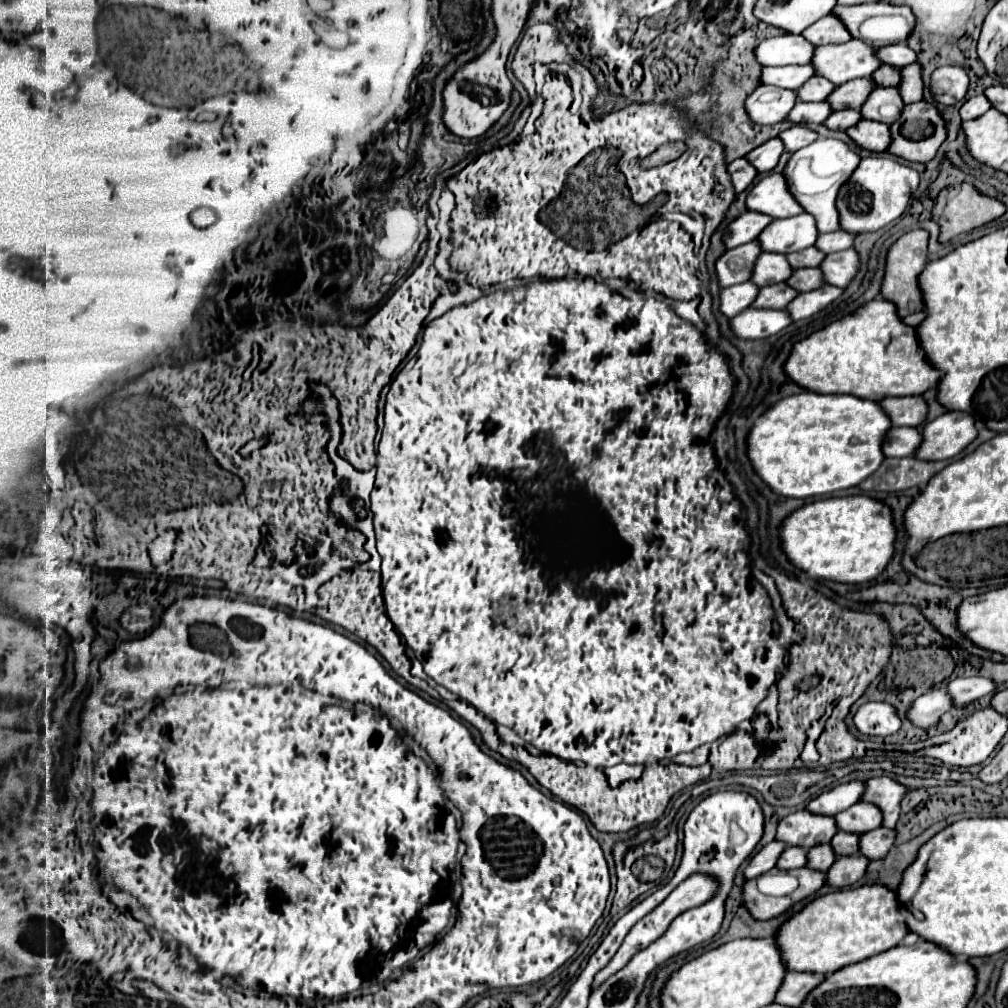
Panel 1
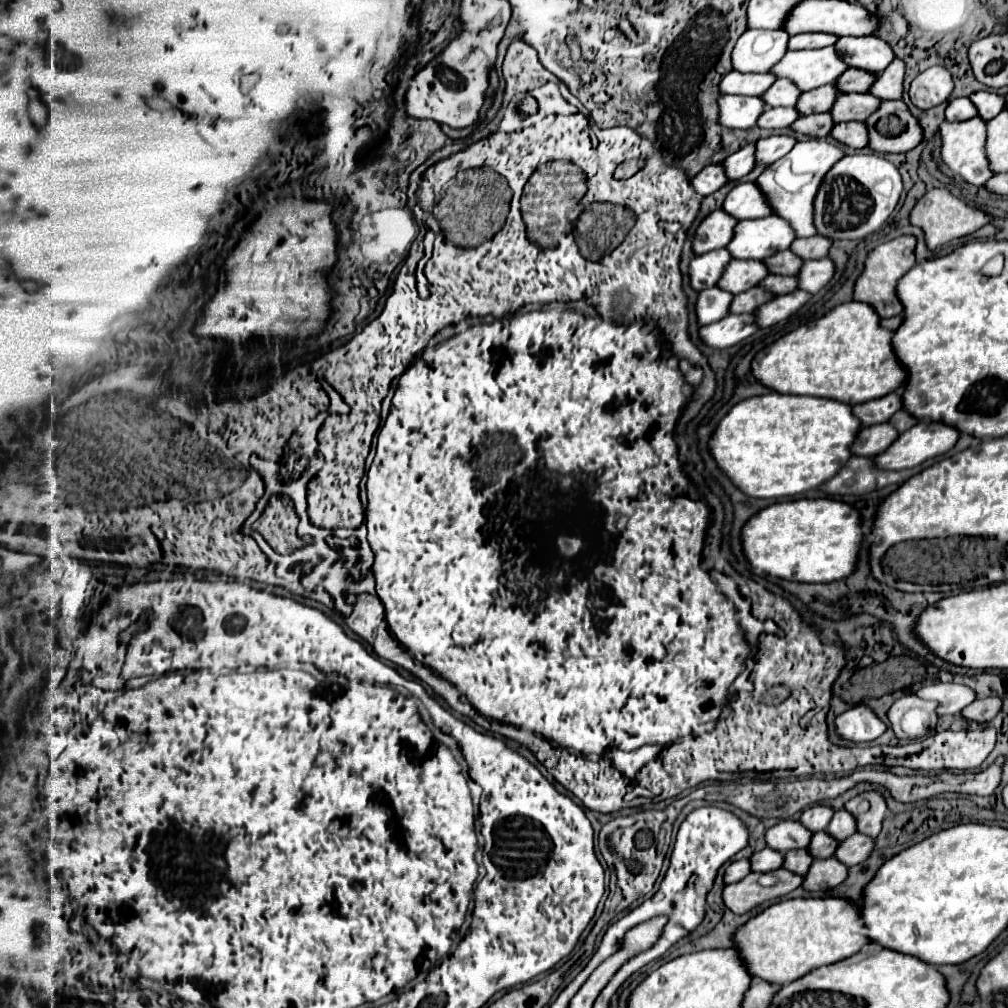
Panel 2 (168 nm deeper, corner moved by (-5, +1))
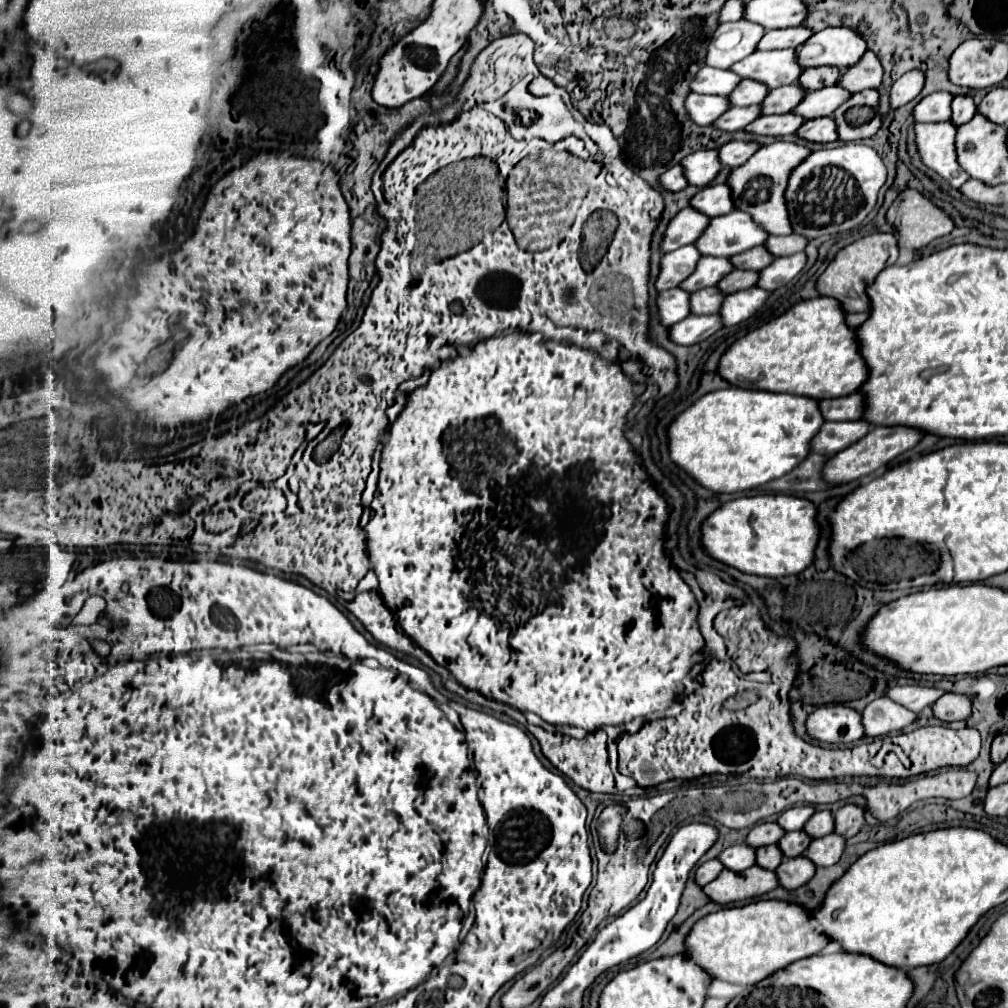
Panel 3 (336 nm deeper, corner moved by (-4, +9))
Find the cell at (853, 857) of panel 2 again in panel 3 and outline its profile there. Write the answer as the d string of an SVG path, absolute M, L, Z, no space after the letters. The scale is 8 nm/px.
M828 834L824 838L816 838L808 850L804 852L816 866L832 866L840 860L846 848L846 838L842 834Z

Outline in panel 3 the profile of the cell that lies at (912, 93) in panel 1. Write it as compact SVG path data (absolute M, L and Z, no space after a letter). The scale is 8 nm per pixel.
M868 52L862 56L862 60L856 66L844 70L838 86L844 86L846 90L852 92L862 92L866 88L878 90L882 86L882 76L884 76L884 68L880 56Z

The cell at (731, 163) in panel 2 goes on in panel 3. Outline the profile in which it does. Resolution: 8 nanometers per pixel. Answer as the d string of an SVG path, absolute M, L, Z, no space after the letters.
M698 150L682 160L686 168L686 178L692 186L708 186L716 174L722 170L718 150Z

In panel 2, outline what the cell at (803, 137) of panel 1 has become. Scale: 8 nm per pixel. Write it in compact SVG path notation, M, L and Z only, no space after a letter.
M769 136L755 142L755 164L771 164L785 156L795 144L793 136Z

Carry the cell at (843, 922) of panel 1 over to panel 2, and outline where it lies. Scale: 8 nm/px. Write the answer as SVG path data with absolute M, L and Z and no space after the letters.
M797 898L797 900L783 900L779 904L773 904L765 908L761 914L749 918L743 926L739 926L733 932L733 942L739 958L743 960L745 968L753 978L761 978L769 984L789 984L801 974L807 974L809 970L817 966L827 966L839 960L845 960L853 956L861 946L869 944L865 926L861 924L859 906L855 902L843 900L843 898Z

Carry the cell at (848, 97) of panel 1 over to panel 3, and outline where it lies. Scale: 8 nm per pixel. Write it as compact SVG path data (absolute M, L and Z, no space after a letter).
M800 84L792 86L780 86L768 94L768 98L762 104L762 114L786 114L792 112L792 106L804 98L804 88Z

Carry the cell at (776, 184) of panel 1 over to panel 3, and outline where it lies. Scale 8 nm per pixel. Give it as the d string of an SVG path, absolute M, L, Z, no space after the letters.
M714 184L714 186L702 188L692 198L692 206L696 210L708 214L710 218L724 216L724 214L728 214L728 212L732 212L736 208L736 204L732 202L732 194L730 194L728 184Z

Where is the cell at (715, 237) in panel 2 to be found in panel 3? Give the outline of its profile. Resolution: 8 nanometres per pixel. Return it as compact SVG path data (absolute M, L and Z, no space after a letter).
M692 206L680 210L676 214L676 218L668 224L662 248L664 252L672 252L676 248L694 244L696 238L700 238L700 234L704 234L704 230L708 228L708 218L706 214L700 214L700 210L694 210Z

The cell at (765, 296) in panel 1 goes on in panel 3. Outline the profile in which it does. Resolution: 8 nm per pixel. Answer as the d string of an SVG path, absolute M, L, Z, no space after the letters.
M716 286L694 292L692 300L690 300L692 314L716 314L716 312L720 312L720 302L724 302L726 296L728 294L720 292Z

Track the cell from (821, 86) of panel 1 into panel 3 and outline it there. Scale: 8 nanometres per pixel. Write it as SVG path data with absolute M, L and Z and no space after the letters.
M744 80L738 84L738 88L728 96L732 106L750 106L750 104L760 104L764 102L764 98L768 96L768 86L764 86L762 82L752 82L752 80Z

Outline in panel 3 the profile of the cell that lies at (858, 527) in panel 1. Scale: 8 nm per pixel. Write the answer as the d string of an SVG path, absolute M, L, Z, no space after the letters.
M760 494L726 502L702 524L702 544L708 554L740 572L782 578L800 574L816 560L820 542L818 506L792 494Z

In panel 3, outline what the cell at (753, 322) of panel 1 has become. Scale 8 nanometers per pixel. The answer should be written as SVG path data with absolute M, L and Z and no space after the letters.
M692 314L670 328L670 338L676 344L690 346L690 344L698 344L698 342L710 338L712 334L716 334L722 328L724 328L724 322L722 322L720 314L710 314L710 316Z

